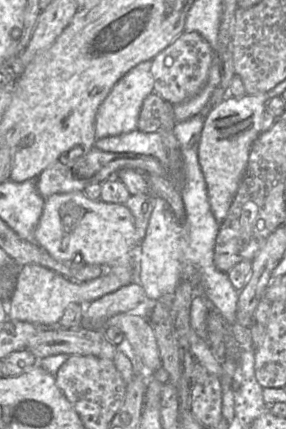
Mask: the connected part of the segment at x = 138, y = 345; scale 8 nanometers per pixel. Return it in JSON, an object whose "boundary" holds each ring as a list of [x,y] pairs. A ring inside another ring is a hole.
{"boundary":[[[120,313],[107,320],[109,326],[118,326],[124,332],[135,355],[153,375],[163,368],[155,333],[146,317]]]}

